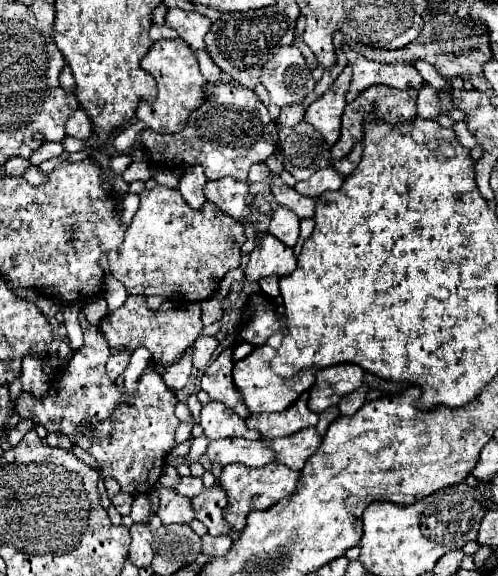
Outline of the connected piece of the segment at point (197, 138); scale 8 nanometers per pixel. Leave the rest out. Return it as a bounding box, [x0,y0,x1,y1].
[142,82,278,180]

